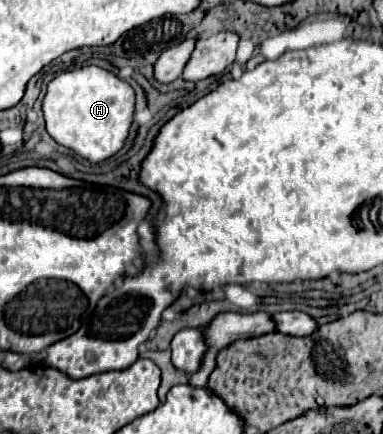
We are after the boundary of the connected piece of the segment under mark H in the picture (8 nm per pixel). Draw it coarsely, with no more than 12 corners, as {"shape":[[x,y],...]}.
{"shape":[[101,66],[49,82],[57,144],[91,162],[117,154],[135,90]]}

